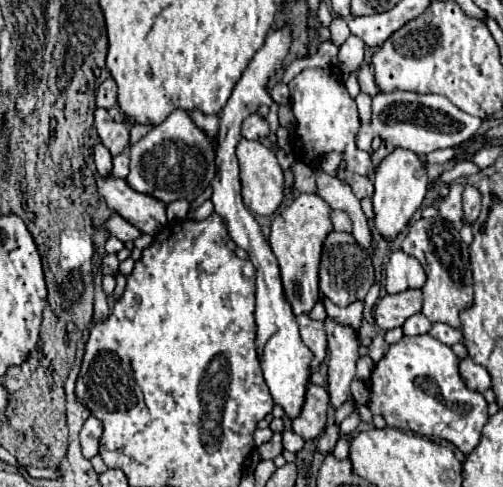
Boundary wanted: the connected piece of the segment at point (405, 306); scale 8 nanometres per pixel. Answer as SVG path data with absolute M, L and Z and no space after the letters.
M409 289L403 293L395 295L385 295L377 305L375 305L375 321L383 331L401 327L411 315L421 311L421 291L419 289Z

